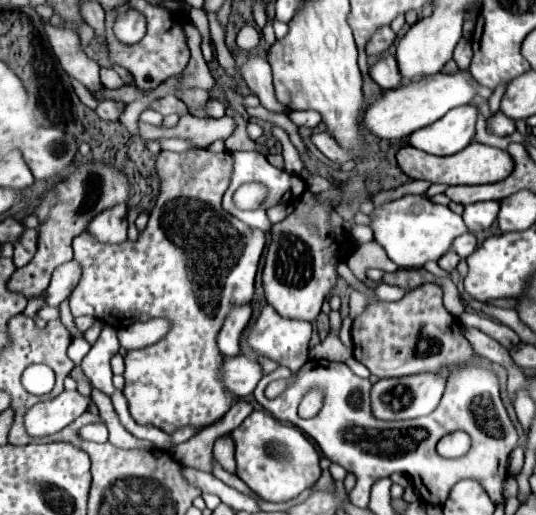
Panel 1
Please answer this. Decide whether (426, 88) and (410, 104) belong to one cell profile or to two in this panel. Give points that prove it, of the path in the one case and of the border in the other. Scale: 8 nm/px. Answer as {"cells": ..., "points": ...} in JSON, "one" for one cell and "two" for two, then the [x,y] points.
{"cells":"one","points":[[419,97]]}

